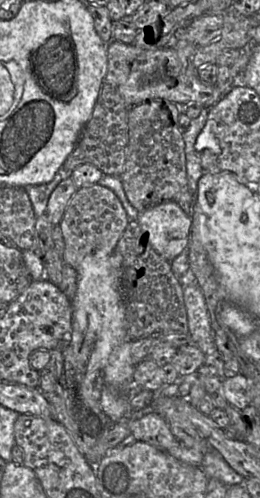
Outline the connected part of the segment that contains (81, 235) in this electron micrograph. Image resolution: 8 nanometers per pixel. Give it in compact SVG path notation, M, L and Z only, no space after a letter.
M99 183L78 188L59 223L65 243L64 264L75 269L85 256L95 251L114 252L129 222L122 203L111 189Z

